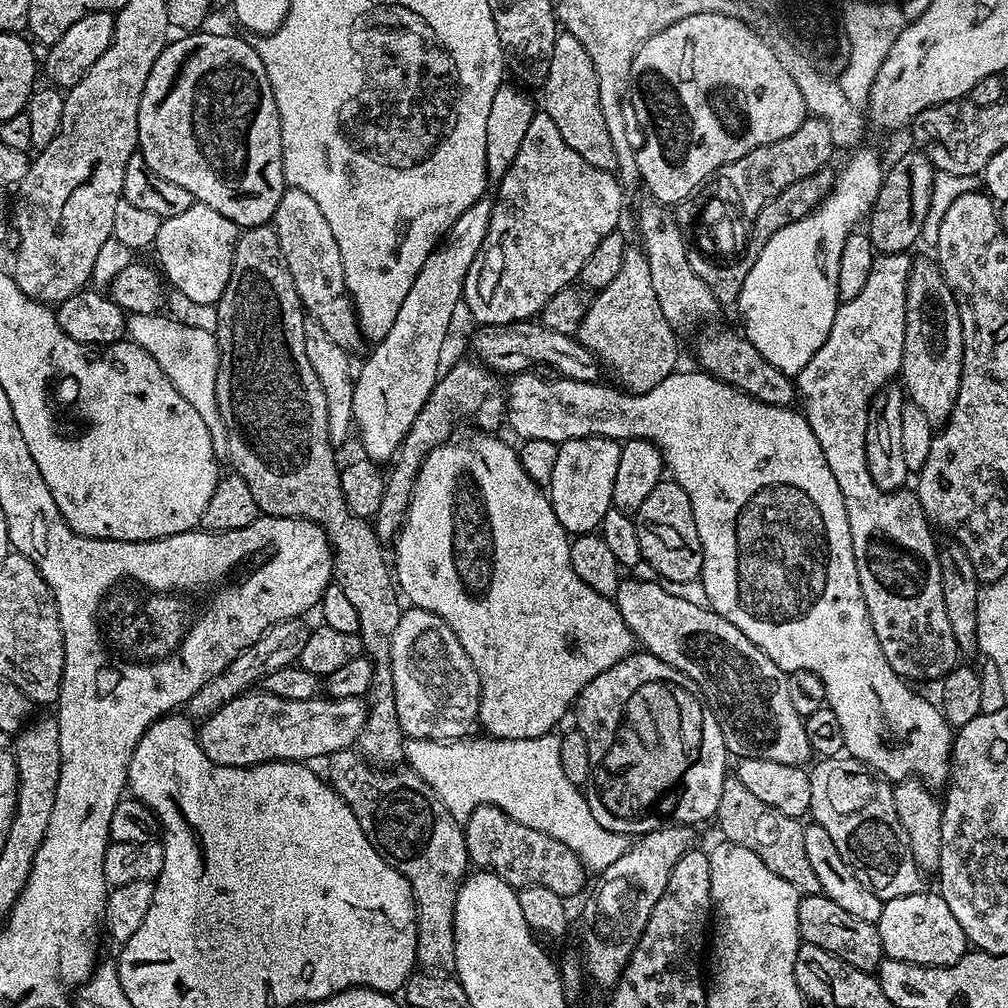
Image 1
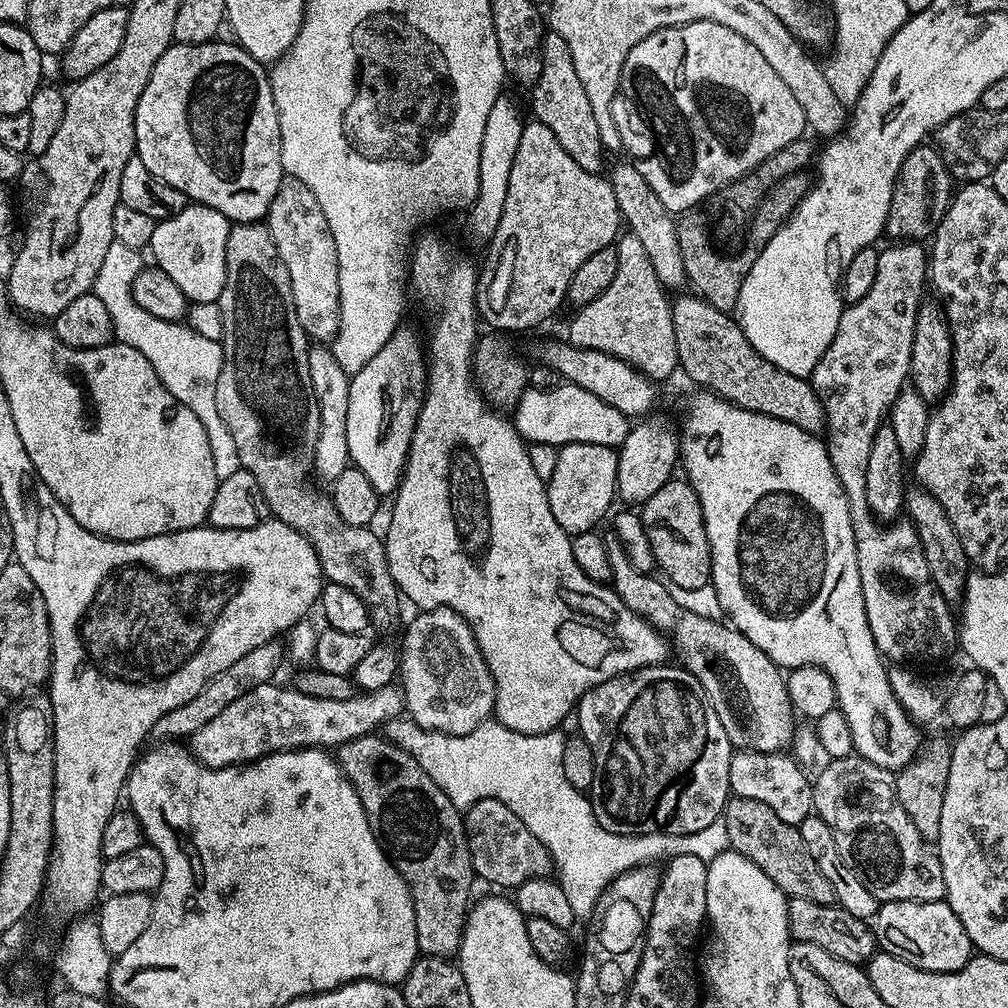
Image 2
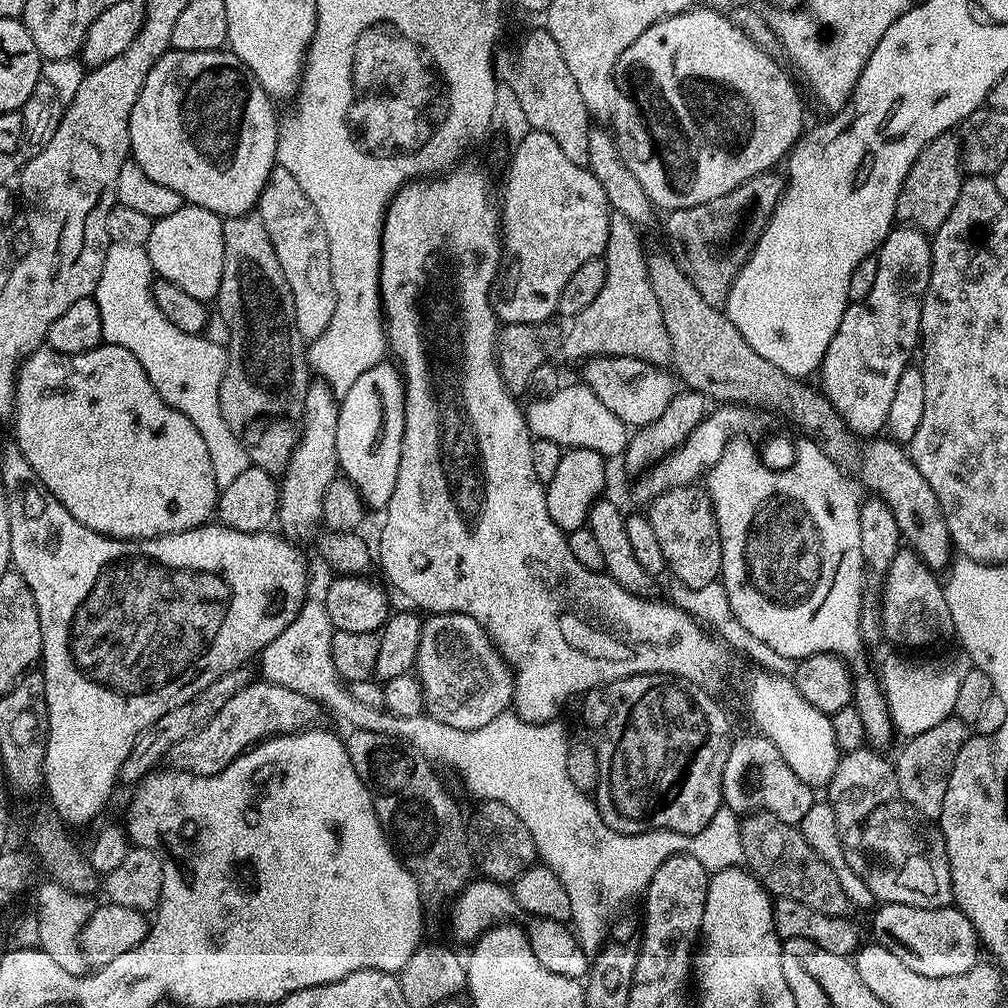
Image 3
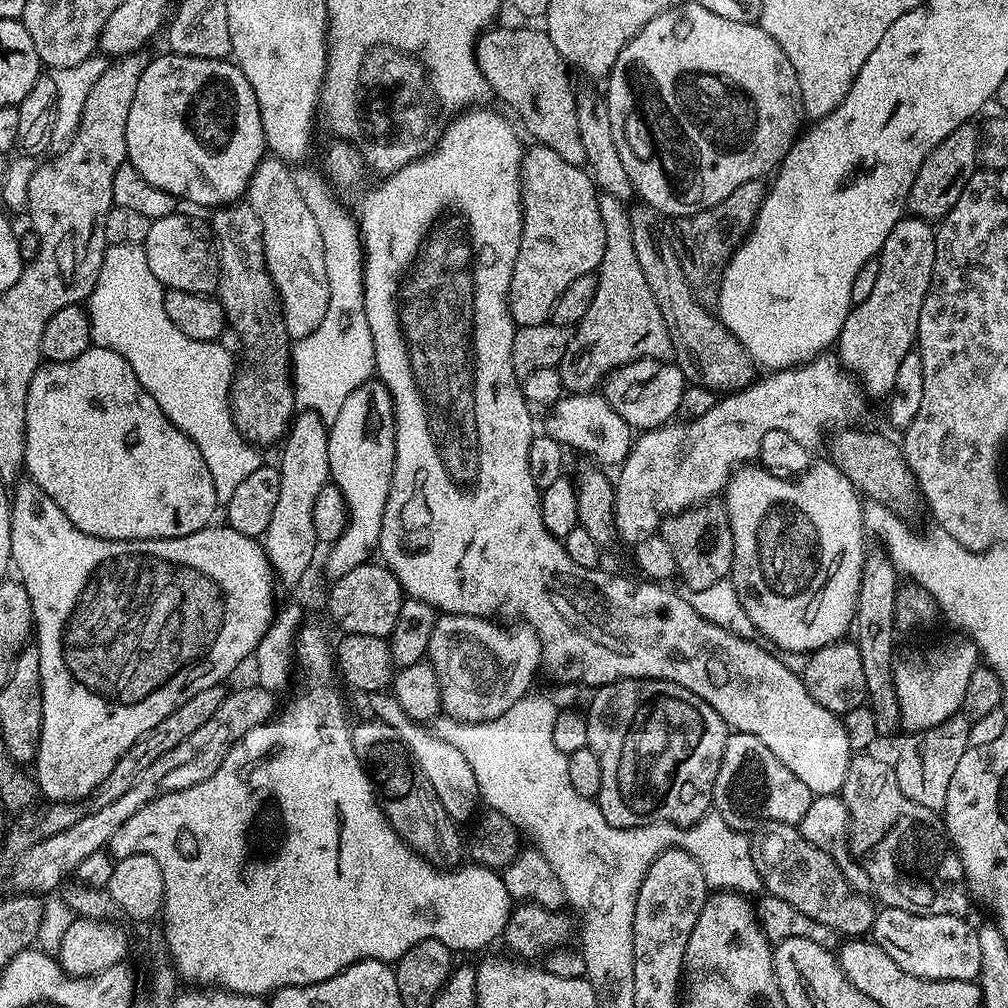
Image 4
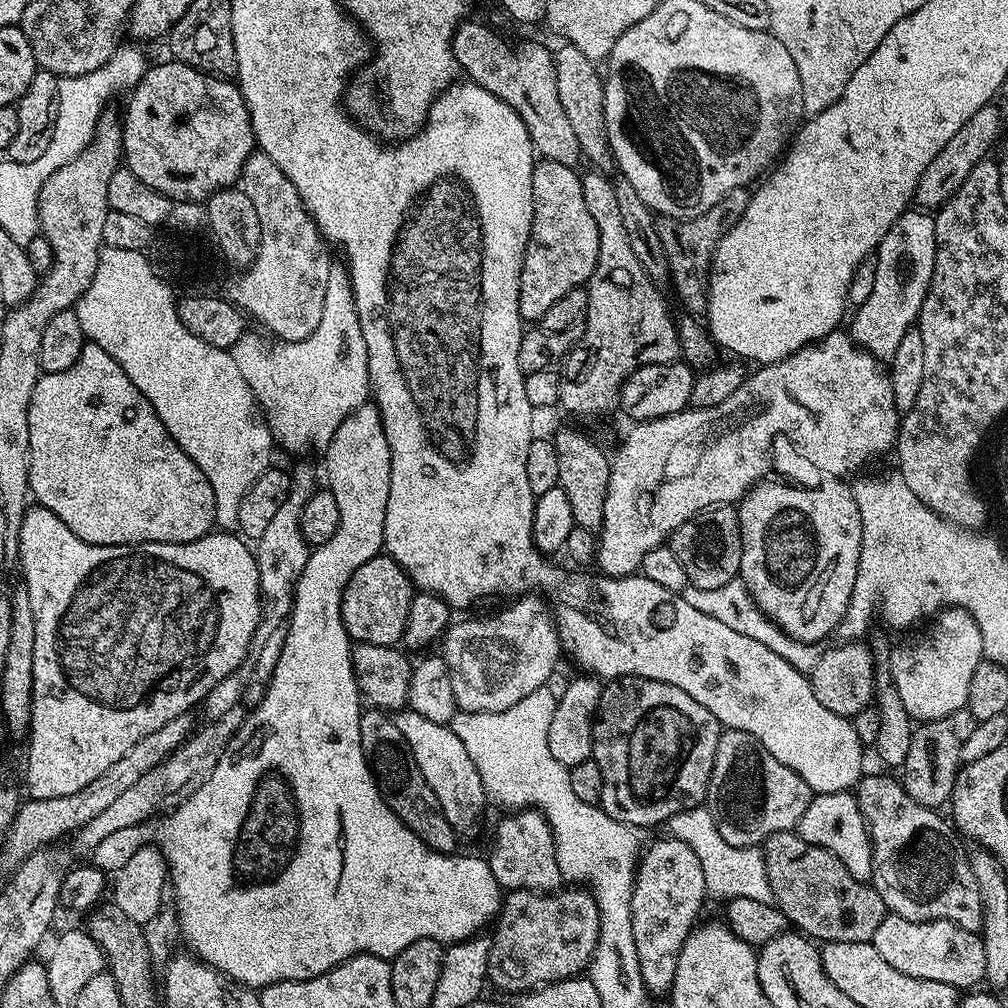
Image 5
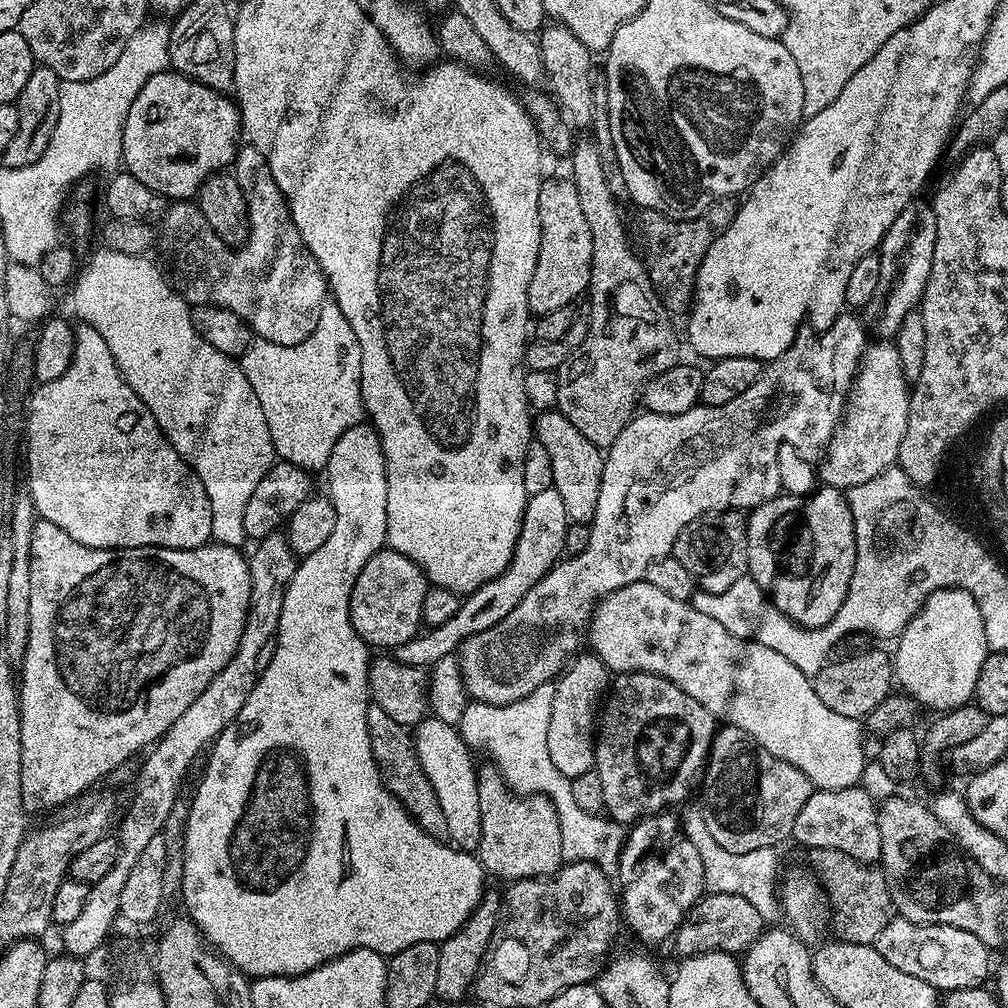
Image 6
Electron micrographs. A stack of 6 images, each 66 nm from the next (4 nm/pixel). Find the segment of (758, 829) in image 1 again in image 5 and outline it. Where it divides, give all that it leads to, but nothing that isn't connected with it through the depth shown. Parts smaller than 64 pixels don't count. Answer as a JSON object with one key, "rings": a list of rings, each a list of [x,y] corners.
{"rings":[[[795,831],[774,834],[762,845],[766,876],[770,878],[770,890],[777,908],[803,935],[816,942],[871,942],[874,930],[882,926],[888,915],[885,903],[871,883],[854,878],[830,850],[806,842]]]}

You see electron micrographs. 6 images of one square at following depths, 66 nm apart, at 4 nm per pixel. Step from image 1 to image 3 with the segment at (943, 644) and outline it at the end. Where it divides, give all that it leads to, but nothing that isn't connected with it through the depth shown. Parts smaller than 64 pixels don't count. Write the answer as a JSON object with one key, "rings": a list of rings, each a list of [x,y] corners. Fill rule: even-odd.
{"rings":[[[896,226],[882,241],[875,257],[878,274],[874,278],[874,290],[870,290],[866,298],[849,303],[848,309],[842,314],[842,322],[838,322],[834,338],[830,338],[830,346],[818,369],[818,384],[825,398],[844,419],[849,431],[859,438],[872,438],[885,431],[898,378],[902,378],[902,370],[913,363],[912,351],[915,348],[917,351],[921,343],[922,300],[932,273],[932,241],[919,228]],[[897,552],[890,562],[888,572],[882,577],[880,588],[882,626],[887,643],[892,643],[892,646],[900,650],[912,650],[908,648],[928,648],[950,636],[944,585],[939,579],[936,581],[936,576],[937,573],[928,568],[916,552]]]}

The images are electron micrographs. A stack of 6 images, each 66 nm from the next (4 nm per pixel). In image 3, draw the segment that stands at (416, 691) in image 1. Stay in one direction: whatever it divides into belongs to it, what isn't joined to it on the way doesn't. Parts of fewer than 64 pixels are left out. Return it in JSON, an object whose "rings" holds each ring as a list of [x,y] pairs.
{"rings":[[[437,612],[425,619],[422,642],[416,647],[414,675],[424,695],[424,712],[438,722],[446,722],[446,726],[454,726],[454,730],[478,730],[478,726],[486,726],[486,722],[494,722],[494,718],[509,711],[512,704],[513,669],[482,625],[461,612]]]}

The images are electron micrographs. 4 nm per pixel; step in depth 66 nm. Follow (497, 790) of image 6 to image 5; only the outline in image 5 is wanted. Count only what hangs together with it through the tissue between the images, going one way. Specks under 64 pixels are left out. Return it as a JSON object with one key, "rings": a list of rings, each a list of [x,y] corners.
{"rings":[[[516,810],[504,814],[496,828],[492,853],[487,853],[486,859],[501,889],[551,894],[561,887],[562,877],[552,831],[543,816],[535,810]]]}

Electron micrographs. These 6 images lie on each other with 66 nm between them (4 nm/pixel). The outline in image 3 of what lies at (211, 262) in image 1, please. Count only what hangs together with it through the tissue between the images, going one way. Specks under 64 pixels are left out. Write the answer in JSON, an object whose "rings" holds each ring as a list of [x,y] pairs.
{"rings":[[[186,204],[174,214],[153,223],[145,248],[153,271],[163,280],[181,286],[186,294],[209,303],[221,288],[223,219],[204,207]]]}

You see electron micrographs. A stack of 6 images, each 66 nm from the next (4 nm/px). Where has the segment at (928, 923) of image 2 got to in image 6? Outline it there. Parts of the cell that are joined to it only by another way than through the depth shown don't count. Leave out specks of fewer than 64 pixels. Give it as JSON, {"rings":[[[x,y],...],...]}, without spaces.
{"rings":[[[893,918],[888,925],[883,927],[882,934],[878,934],[874,945],[878,954],[890,962],[890,966],[895,966],[898,970],[903,970],[906,974],[914,974],[914,978],[922,978],[922,982],[930,982],[941,993],[947,994],[954,990],[966,990],[967,988],[979,988],[985,983],[984,979],[989,979],[988,956],[990,950],[970,930],[958,930],[954,926],[945,924],[915,924],[912,920],[903,918]]]}

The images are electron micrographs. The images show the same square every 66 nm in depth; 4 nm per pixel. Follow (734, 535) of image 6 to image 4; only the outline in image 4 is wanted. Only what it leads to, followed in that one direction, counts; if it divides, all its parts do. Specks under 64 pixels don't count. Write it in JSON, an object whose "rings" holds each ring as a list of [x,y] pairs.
{"rings":[[[705,502],[684,512],[677,512],[675,516],[665,516],[658,532],[670,545],[679,579],[684,579],[684,588],[702,590],[706,586],[714,586],[714,582],[729,579],[734,542],[730,534],[728,511],[724,509],[723,503]]]}

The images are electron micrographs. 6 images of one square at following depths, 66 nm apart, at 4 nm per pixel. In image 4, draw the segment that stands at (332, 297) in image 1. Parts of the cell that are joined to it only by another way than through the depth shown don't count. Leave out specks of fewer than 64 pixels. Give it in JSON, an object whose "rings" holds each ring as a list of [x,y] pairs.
{"rings":[[[265,158],[254,170],[248,183],[247,203],[254,206],[262,222],[262,238],[268,273],[280,296],[284,325],[293,341],[306,338],[318,330],[330,306],[330,282],[326,282],[326,254],[322,246],[322,230],[310,214],[310,206],[298,190],[293,169],[279,158]]]}

